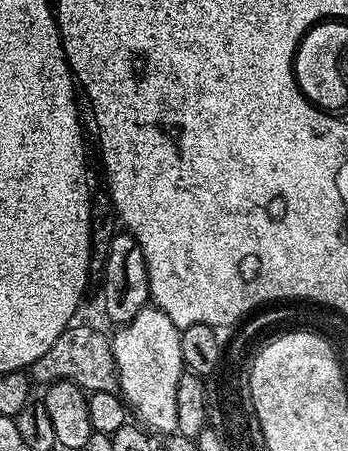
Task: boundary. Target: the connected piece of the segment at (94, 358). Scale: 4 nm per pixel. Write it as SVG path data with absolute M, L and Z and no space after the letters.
M80 323L72 324L59 336L57 343L53 343L49 351L45 351L43 358L35 362L34 380L43 381L42 383L68 380L91 393L116 392L120 388L119 369L115 365L115 353L111 349L112 338L106 335L107 333L102 329L94 329Z

